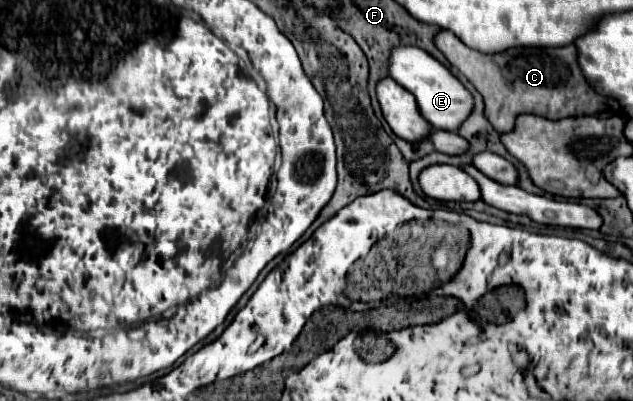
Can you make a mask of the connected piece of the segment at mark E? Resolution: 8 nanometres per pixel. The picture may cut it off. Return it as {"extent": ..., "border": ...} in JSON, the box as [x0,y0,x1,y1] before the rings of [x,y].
{"extent":[388,45,472,131],"border":[[[412,45],[394,47],[390,51],[388,69],[390,69],[390,77],[416,97],[416,103],[418,103],[418,109],[420,109],[422,117],[434,129],[456,131],[460,127],[460,123],[470,115],[472,95],[466,91],[466,87],[440,61],[436,61],[424,49],[412,47]]]}

